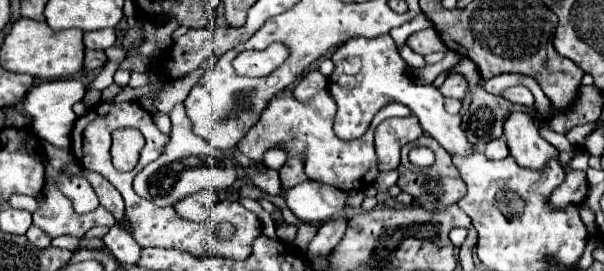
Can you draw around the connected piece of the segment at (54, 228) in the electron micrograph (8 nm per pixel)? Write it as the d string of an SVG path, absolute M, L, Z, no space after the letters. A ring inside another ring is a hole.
M48 181L44 191L36 195L40 201L38 211L34 211L34 225L40 227L46 235L50 237L60 237L60 235L72 235L82 239L88 229L96 225L108 225L114 227L116 219L110 211L106 211L102 205L96 207L90 213L76 213L72 209L72 203Z

